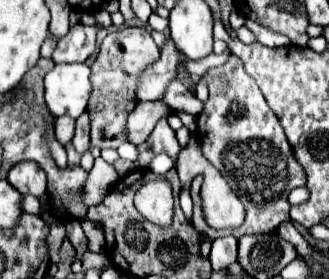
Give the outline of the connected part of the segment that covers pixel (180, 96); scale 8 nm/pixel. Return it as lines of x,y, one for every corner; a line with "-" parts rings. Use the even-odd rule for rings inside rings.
179,79
173,81
167,87
167,93
163,95
163,101
167,101
173,109
185,111
185,113
195,115
195,117
203,111
203,101
199,101

